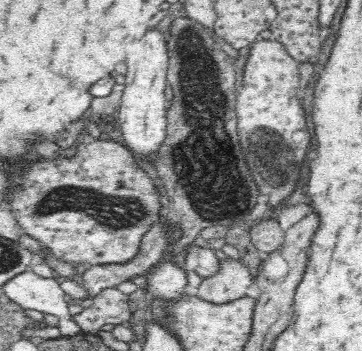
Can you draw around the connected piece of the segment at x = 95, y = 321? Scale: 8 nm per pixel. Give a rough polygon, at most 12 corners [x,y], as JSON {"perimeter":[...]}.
{"perimeter":[[108,287],[72,320],[94,333],[130,319],[128,291]]}

